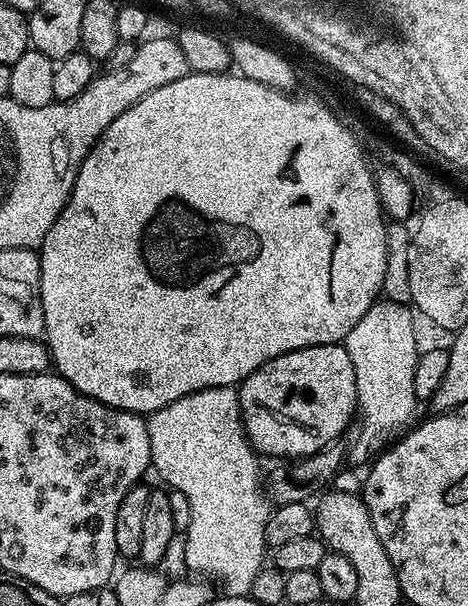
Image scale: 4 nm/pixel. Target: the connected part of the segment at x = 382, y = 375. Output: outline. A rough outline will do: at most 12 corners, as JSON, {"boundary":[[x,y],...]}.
{"boundary":[[381,298],[344,338],[368,465],[417,412],[417,324]]}

